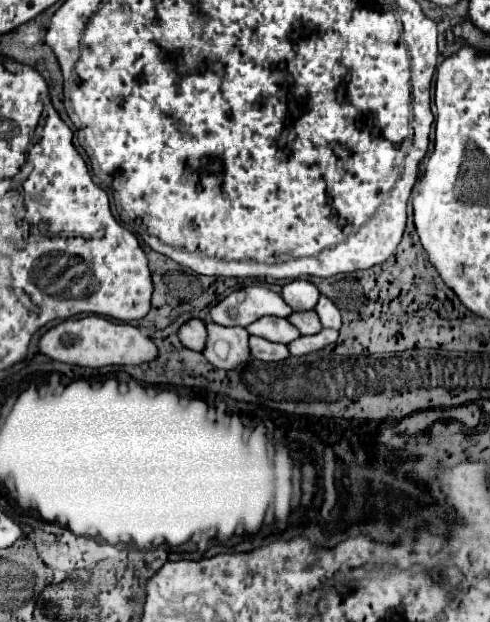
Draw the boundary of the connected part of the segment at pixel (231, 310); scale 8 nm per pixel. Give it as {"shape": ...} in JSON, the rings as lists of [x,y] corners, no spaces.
{"shape":[[[250,287],[248,293],[244,295],[244,301],[236,295],[230,295],[216,303],[210,309],[210,317],[214,323],[224,325],[224,327],[248,327],[256,319],[264,315],[276,315],[276,317],[288,317],[292,309],[284,303],[284,299],[274,293],[272,289],[266,287]]]}

